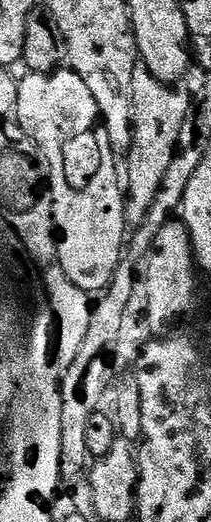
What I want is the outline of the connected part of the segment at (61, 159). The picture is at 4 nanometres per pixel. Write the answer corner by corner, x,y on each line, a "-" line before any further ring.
63,67
53,73
32,73
27,72
26,78
18,81
18,108
16,110
16,120
21,125
27,138
34,142
34,146
38,148
44,155
44,159
50,168
50,188
49,193
52,195
54,202
52,203
52,215
54,216
54,231
58,238
58,255
56,258
57,268
64,271
64,275
68,275
68,279
72,279
72,283
76,283
76,287
80,287
80,291
91,295
101,294
107,290
113,283
114,273
118,265
124,258
122,248
128,245
128,235
126,239
126,231
128,224
126,220
126,194
124,192
124,181
120,176
120,165
114,162
115,146
110,144
108,139
108,131
102,123
102,117
98,114
96,107
96,99
92,99
92,91
88,91
88,83
84,83
84,79
80,79
80,75
76,75
74,70
69,67

